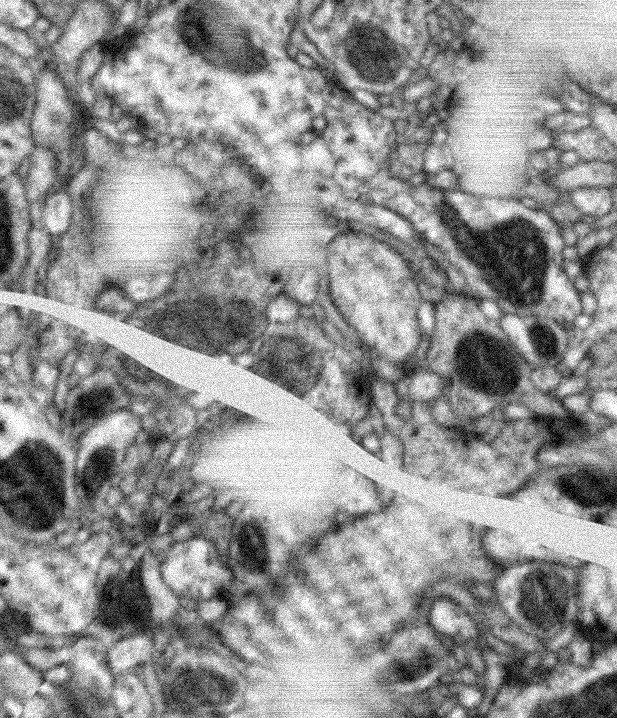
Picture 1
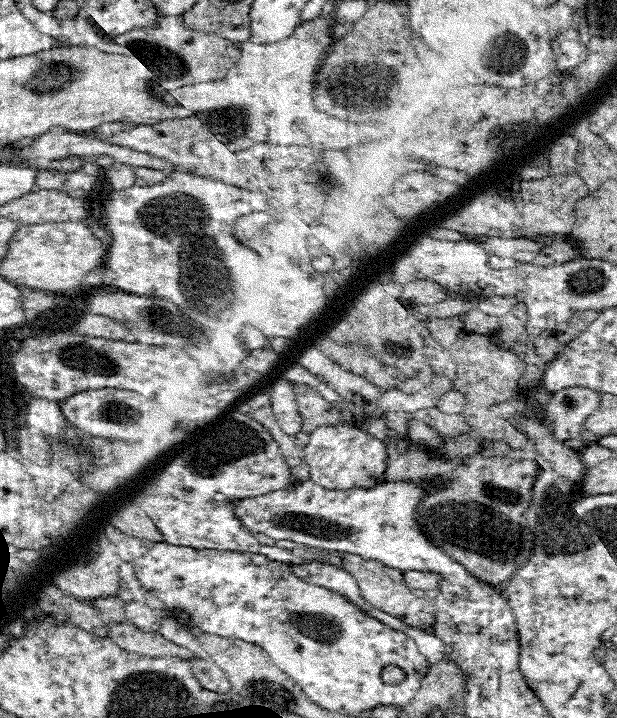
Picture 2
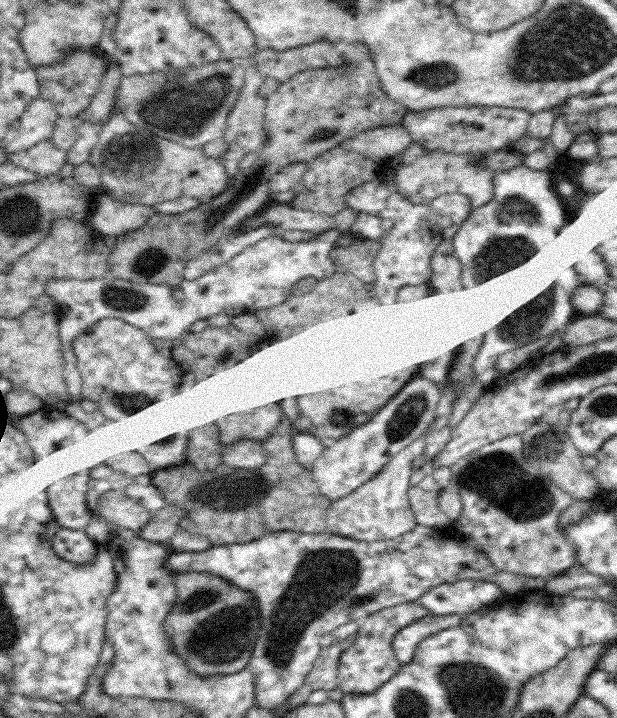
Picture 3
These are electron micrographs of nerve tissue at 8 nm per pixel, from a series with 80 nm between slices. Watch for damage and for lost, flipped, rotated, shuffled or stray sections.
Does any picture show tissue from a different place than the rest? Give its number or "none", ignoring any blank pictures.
1

